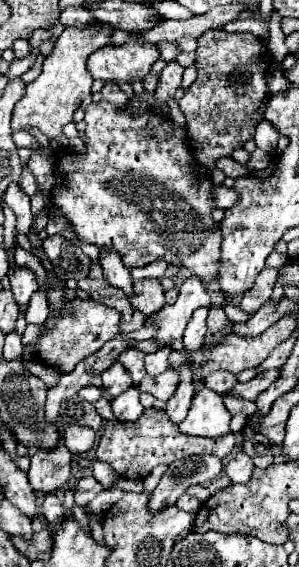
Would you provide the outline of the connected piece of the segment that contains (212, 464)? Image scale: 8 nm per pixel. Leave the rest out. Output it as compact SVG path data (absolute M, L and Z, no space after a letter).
M213 455L173 461L149 497L149 511L153 513L163 511L165 507L173 505L189 485L201 481L205 485L215 477L219 477L221 469L223 469L221 459L213 459Z

